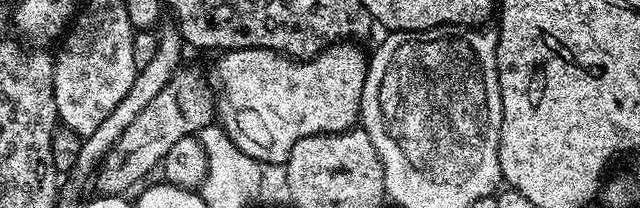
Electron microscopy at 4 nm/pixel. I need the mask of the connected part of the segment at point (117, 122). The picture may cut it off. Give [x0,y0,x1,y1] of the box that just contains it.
[75,24,184,178]

